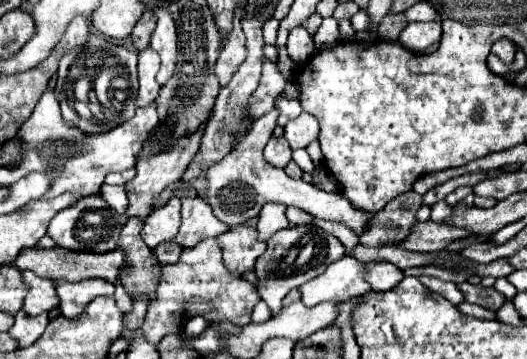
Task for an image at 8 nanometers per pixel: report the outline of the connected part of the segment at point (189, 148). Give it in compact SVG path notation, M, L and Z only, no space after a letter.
M206 123L200 125L198 131L190 133L190 135L184 135L180 139L176 139L168 149L160 151L160 153L154 153L150 157L144 157L136 163L136 177L132 181L126 183L126 193L128 193L128 199L130 199L130 205L128 205L128 211L126 215L140 215L140 217L146 217L150 211L152 211L152 195L158 195L164 187L168 187L170 183L176 183L180 181L184 169L190 165L190 161L194 159L194 155L198 153L198 147L200 147L200 139L204 135L204 129L206 129Z

